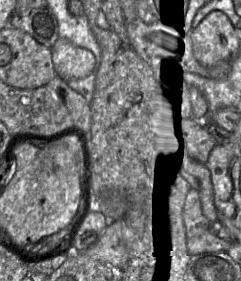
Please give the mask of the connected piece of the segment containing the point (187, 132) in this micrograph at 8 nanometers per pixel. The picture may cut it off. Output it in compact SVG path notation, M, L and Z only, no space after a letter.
M195 116L173 118L173 122L190 156L205 164L216 144L206 127L206 122Z

